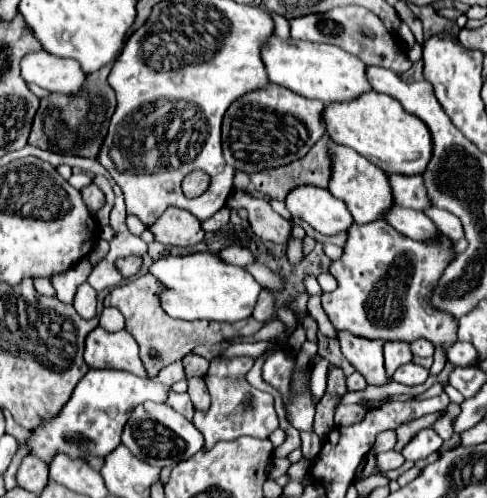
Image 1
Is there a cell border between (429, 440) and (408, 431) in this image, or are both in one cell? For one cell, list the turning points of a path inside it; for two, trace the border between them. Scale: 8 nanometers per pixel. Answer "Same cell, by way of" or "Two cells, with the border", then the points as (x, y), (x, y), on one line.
Two cells, with the border (401, 452), (411, 442), (411, 439), (414, 439), (415, 435), (419, 434), (419, 431), (422, 431), (426, 428), (431, 428)

